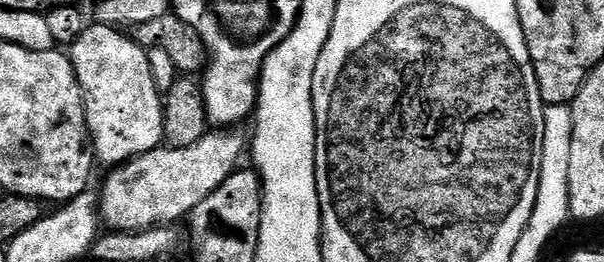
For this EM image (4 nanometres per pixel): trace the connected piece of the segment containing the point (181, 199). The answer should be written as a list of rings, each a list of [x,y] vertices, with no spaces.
[[[210,131],[205,134],[203,139],[199,139],[199,143],[191,143],[191,147],[179,147],[178,149],[171,149],[168,147],[158,147],[147,151],[143,155],[139,155],[135,159],[126,161],[125,164],[116,166],[112,170],[113,173],[105,181],[105,186],[99,189],[99,216],[106,226],[110,230],[116,231],[118,233],[135,233],[142,229],[149,229],[153,226],[166,225],[170,223],[177,223],[181,217],[182,219],[188,218],[189,214],[193,212],[195,207],[199,207],[199,203],[203,203],[203,199],[207,199],[207,195],[211,195],[211,191],[215,191],[217,188],[225,182],[232,175],[232,173],[242,164],[241,152],[246,152],[247,141],[240,137],[239,134],[233,133],[237,131]]]

